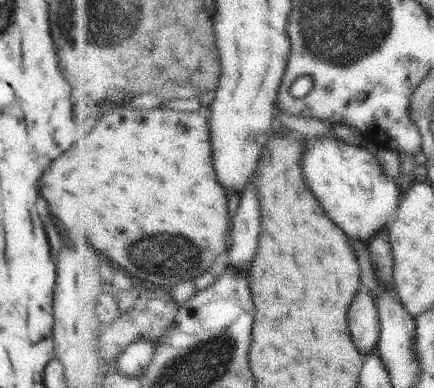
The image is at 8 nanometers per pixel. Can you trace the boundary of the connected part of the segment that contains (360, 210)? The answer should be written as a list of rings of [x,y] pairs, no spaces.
[[[314,138],[307,141],[307,154],[303,160],[303,168],[307,182],[314,189],[319,200],[323,200],[323,206],[327,208],[329,216],[343,228],[347,234],[355,240],[363,240],[371,244],[381,230],[391,229],[393,221],[398,218],[399,208],[403,199],[403,194],[399,190],[397,179],[389,176],[381,161],[378,153],[371,146],[351,146],[343,139],[339,138]]]

